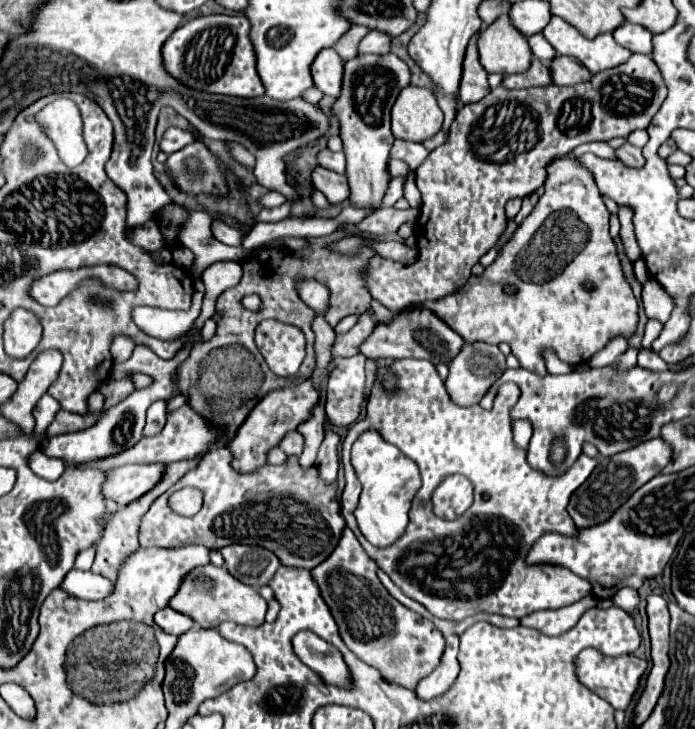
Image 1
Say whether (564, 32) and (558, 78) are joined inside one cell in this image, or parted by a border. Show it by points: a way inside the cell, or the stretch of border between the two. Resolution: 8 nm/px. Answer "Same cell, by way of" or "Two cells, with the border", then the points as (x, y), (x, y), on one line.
Two cells, with the border (558, 55), (572, 56), (573, 58), (579, 60), (581, 64), (584, 64), (592, 73), (594, 73)

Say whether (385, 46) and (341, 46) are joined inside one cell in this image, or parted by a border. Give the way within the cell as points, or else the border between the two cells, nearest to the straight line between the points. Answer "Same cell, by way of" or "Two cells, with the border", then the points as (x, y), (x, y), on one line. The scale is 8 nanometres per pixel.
Two cells, with the border (358, 54), (360, 43), (363, 41), (363, 38), (365, 38), (365, 36), (369, 34), (370, 29)

